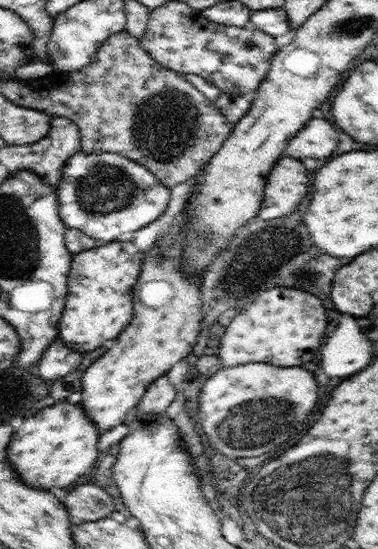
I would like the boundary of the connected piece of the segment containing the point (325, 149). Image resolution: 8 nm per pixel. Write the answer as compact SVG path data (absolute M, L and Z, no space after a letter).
M313 118L287 146L285 154L293 158L325 158L335 152L339 136L325 118Z

